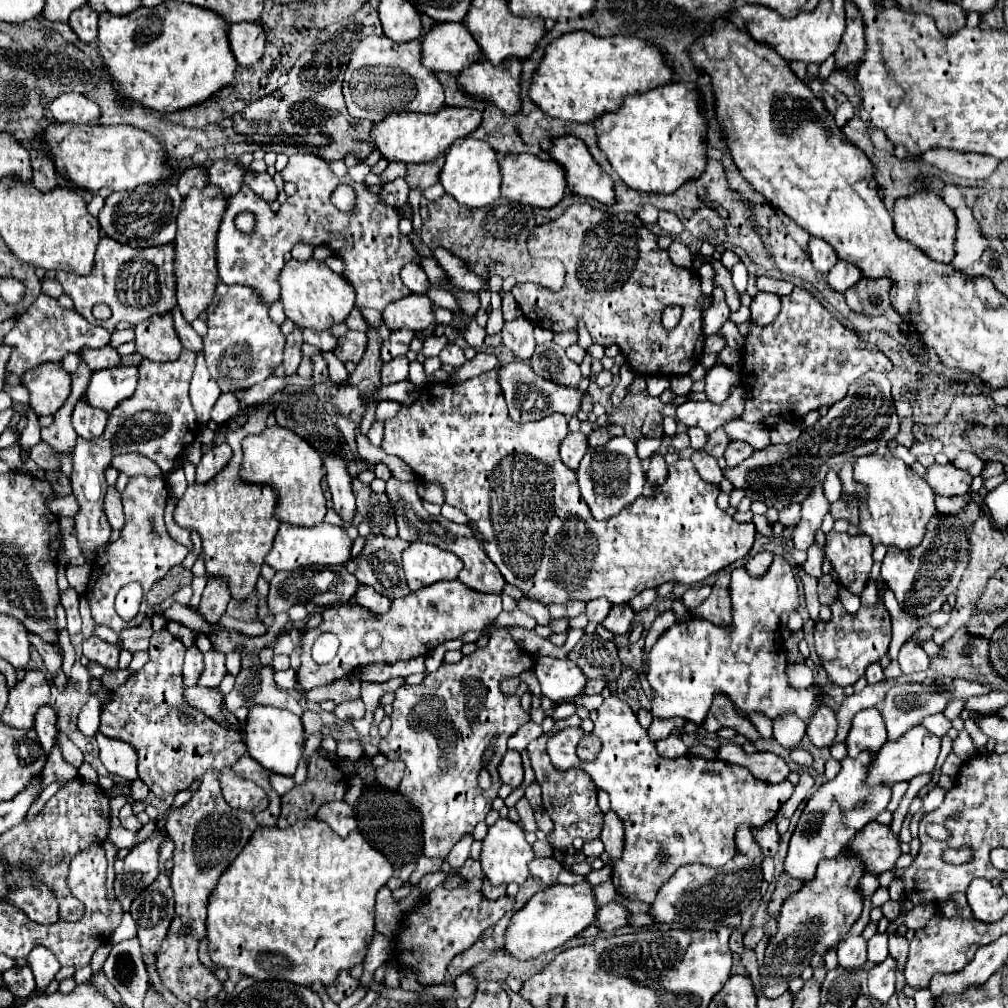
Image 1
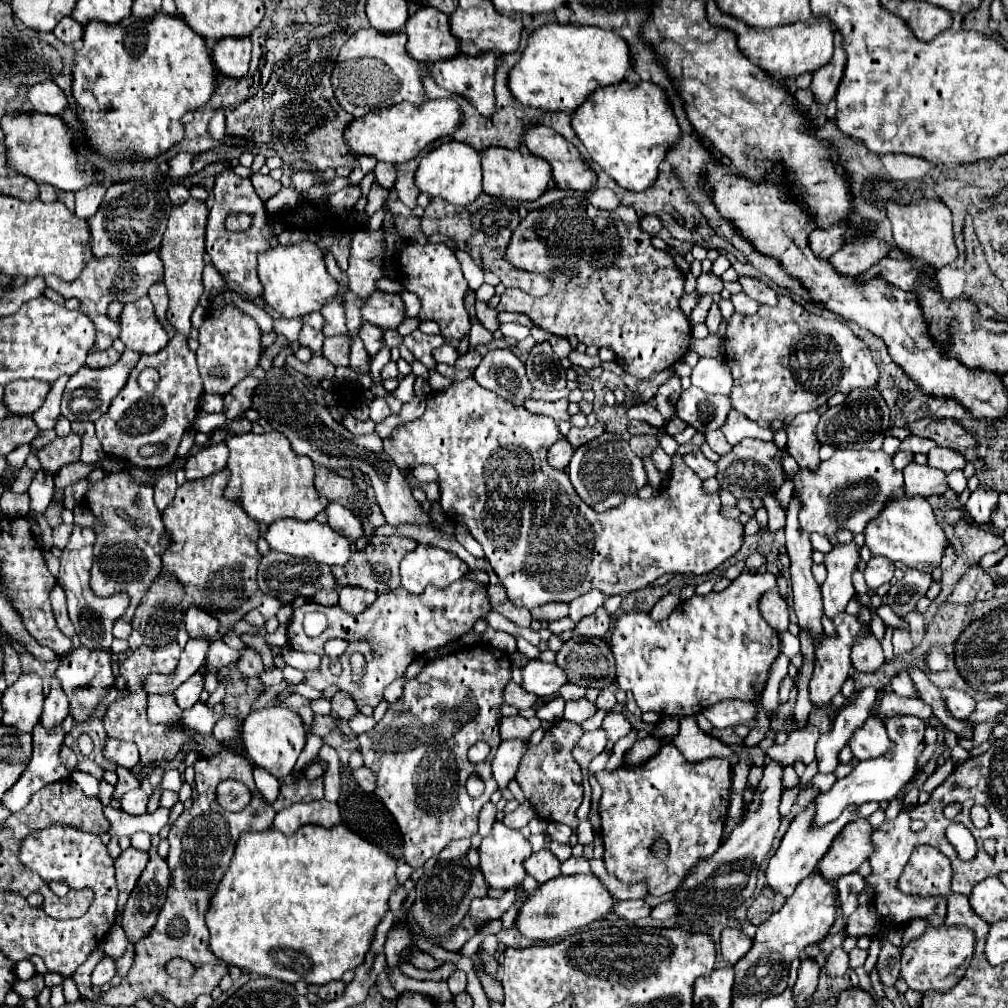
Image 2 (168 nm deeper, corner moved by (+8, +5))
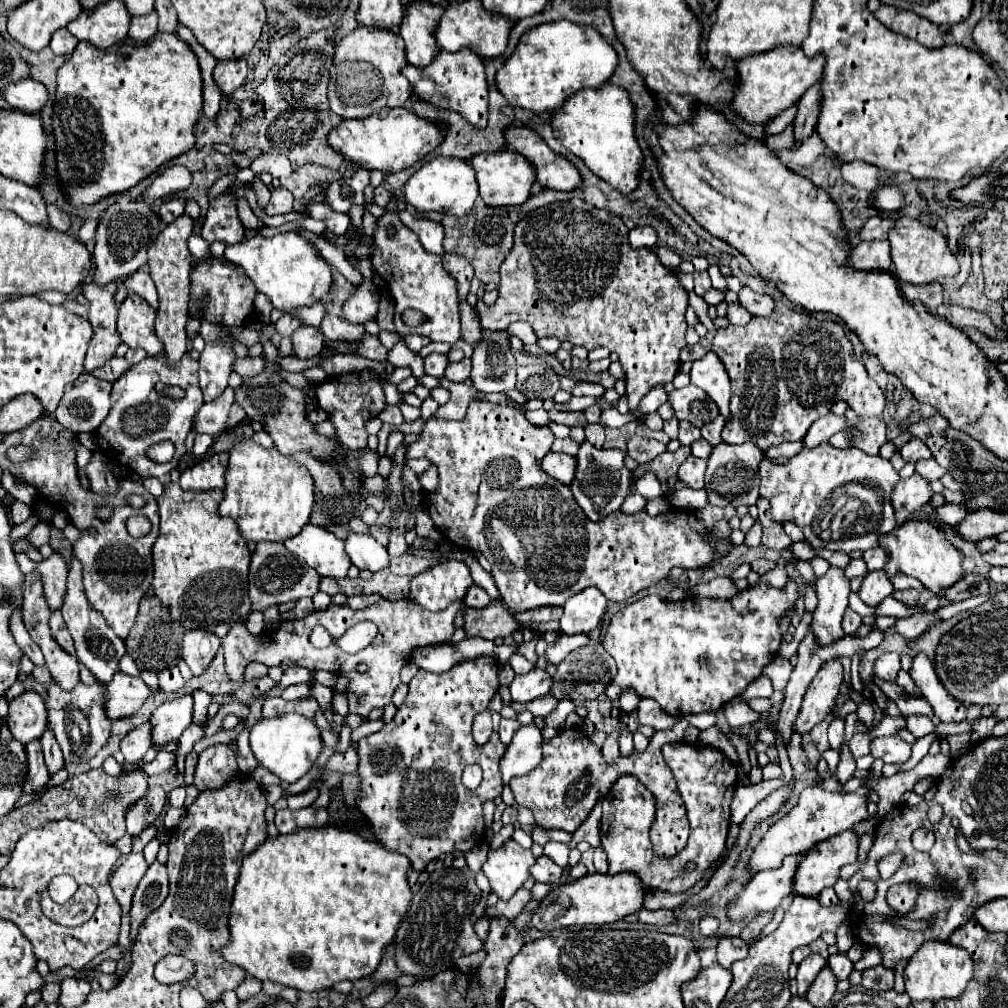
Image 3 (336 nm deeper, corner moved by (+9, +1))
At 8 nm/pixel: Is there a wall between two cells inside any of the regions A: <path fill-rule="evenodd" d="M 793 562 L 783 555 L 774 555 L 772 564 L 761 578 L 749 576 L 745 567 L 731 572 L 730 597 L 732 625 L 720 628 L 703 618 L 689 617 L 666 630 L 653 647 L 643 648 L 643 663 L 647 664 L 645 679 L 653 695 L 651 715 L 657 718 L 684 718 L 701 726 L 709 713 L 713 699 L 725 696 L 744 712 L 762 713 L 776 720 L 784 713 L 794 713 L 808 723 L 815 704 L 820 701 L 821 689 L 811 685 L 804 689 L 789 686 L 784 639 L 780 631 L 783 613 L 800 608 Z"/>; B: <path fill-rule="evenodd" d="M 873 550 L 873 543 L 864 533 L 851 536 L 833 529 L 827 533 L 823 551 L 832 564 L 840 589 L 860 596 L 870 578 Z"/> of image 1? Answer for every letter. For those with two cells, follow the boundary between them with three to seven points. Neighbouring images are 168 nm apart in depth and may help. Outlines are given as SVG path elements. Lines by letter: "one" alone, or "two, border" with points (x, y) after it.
A: one
B: one

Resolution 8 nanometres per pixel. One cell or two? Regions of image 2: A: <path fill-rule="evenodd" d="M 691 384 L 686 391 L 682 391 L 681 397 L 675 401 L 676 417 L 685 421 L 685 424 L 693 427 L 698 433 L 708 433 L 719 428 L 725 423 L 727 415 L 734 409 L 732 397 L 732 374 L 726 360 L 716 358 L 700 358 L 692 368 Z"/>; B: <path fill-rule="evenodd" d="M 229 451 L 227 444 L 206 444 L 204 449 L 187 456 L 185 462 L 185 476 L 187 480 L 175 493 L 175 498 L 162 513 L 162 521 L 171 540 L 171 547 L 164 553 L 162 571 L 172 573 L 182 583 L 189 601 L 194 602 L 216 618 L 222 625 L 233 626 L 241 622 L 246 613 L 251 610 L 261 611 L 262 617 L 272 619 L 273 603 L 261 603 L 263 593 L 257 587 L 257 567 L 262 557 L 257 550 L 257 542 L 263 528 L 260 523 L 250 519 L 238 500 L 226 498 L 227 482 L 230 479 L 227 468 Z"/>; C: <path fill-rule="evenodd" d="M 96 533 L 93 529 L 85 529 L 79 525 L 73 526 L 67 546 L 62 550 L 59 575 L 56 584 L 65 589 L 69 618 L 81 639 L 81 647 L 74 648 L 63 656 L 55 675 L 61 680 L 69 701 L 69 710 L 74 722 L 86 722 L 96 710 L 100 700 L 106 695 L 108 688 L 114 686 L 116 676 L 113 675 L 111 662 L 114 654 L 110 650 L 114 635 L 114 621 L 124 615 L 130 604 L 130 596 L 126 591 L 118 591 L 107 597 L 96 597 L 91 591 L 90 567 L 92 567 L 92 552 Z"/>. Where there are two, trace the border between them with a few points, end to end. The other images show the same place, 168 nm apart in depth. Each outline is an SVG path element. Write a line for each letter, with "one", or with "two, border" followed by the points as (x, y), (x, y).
A: two, border (692, 386), (697, 386), (709, 393), (720, 393), (729, 396)
B: two, border (226, 466), (206, 476), (187, 480)
C: two, border (81, 645), (89, 648), (109, 649)

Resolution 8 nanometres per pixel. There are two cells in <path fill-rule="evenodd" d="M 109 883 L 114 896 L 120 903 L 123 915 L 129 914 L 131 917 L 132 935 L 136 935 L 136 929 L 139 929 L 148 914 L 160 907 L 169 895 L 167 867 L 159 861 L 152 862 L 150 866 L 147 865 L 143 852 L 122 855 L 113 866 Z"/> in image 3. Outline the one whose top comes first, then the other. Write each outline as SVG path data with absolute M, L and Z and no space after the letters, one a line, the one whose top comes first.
M143 852L122 855L114 864L109 883L123 915L129 914L136 886L144 877L148 866Z
M154 861L136 886L129 915L131 917L132 935L136 935L142 922L149 913L154 912L169 895L169 877L167 867Z

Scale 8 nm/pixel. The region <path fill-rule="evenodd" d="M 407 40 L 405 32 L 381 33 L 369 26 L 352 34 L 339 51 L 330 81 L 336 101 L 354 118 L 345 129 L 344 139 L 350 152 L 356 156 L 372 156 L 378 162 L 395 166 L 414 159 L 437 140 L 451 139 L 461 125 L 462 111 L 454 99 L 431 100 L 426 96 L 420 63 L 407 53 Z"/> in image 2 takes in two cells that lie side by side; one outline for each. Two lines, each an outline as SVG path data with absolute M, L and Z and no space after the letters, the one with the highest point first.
M369 26L352 34L339 51L330 81L340 107L359 118L376 109L409 102L422 105L428 98L421 82L420 63L407 53L405 32L381 33Z
M452 98L431 100L416 106L403 102L385 109L376 109L365 116L354 118L345 129L344 139L356 156L372 156L378 162L405 163L417 157L431 143L451 139L462 121L459 104Z

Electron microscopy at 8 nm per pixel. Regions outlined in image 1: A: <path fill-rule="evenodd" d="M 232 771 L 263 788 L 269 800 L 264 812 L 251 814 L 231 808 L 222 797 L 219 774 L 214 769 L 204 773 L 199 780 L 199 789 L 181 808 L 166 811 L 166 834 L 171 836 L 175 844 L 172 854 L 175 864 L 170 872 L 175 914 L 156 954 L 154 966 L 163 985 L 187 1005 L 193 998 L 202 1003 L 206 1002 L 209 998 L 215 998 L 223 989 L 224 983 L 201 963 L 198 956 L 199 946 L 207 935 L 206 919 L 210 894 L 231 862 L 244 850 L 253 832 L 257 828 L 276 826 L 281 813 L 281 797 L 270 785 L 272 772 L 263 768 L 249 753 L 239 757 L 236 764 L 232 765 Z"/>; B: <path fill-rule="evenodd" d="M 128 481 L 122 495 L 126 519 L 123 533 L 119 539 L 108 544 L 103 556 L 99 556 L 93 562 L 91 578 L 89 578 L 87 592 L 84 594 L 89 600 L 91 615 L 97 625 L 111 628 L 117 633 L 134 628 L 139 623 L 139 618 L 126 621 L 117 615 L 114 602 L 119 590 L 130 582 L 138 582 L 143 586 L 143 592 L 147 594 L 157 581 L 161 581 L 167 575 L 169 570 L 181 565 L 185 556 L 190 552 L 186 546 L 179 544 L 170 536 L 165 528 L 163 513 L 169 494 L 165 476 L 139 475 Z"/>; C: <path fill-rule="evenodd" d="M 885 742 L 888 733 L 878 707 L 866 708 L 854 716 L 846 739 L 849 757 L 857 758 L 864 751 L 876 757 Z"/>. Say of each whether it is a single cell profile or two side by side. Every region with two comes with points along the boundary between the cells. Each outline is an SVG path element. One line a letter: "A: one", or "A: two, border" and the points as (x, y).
A: one
B: one
C: one

